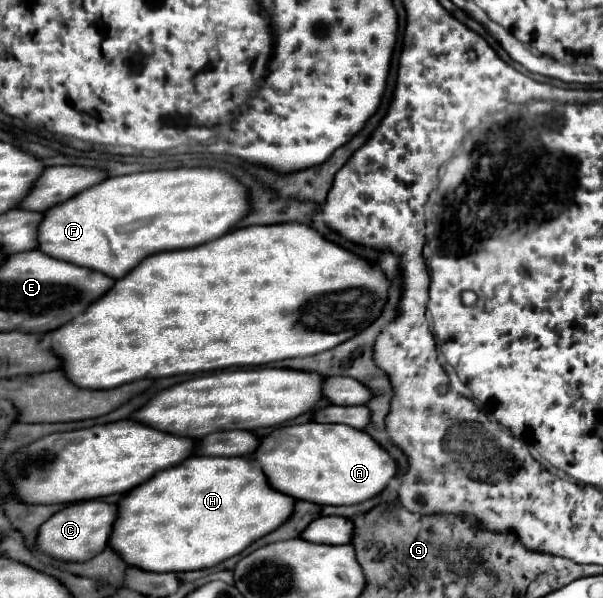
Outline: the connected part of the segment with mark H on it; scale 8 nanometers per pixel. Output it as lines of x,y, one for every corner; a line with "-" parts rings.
193,456
187,458
185,462
181,462
181,466
173,466
169,470
161,470
161,474
155,474
149,482
135,486
131,492
127,492
119,502
117,502
117,530
113,530
113,538
109,538
109,548
119,554
119,558
129,564
129,566
137,566
141,570
149,570
149,572
187,572
187,570
201,570
201,568
209,568
209,566
217,566
219,562
243,552
247,546
251,546
255,540
259,540
261,536
277,530
293,512
293,504
295,500
273,490
267,482
263,472
255,466
255,462
251,462
251,458
241,456
241,458
213,458
213,456

